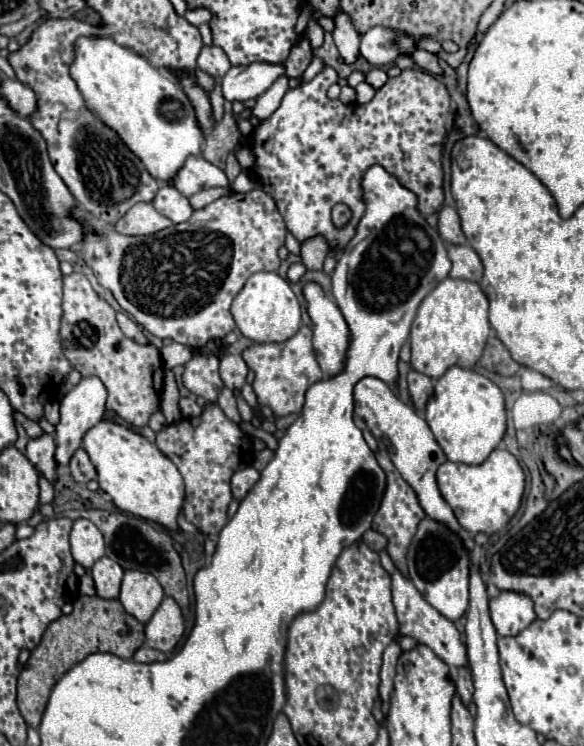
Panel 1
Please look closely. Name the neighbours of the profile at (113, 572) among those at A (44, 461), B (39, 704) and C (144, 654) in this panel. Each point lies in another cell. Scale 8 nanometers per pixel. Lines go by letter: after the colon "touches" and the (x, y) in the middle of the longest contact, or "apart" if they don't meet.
A: apart
B: touches (106, 598)
C: apart

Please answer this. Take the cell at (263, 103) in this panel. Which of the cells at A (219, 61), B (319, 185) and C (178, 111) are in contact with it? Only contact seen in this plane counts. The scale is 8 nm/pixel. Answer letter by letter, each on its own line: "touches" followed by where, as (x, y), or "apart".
A: apart
B: touches (277, 107)
C: apart

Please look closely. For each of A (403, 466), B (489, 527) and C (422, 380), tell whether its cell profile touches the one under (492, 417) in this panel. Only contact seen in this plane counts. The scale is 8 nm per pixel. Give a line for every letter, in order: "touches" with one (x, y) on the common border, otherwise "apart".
A: touches (434, 436)
B: touches (472, 464)
C: touches (429, 397)

